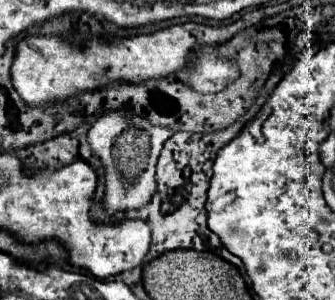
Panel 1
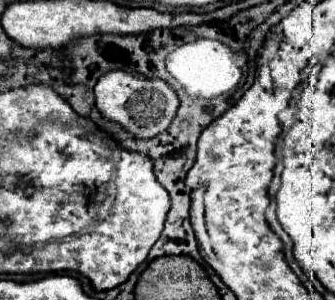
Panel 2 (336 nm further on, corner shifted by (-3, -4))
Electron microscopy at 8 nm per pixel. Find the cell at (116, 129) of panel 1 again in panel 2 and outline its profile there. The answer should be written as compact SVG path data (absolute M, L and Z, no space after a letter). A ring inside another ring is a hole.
M124 70L104 74L100 82L94 86L94 94L96 108L102 114L102 118L122 126L128 134L132 134L138 140L150 140L162 134L170 126L180 104L178 96L166 82L154 78L136 78L136 74L128 74Z

